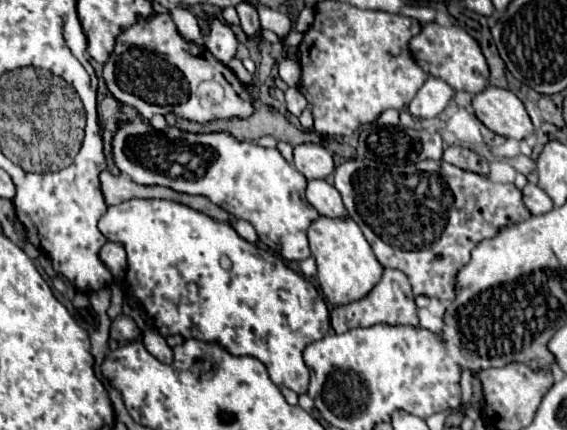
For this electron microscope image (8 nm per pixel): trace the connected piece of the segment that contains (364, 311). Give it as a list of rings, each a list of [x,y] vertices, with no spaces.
[[[385,269],[383,279],[373,287],[373,291],[363,297],[361,301],[355,301],[351,305],[341,305],[331,309],[331,327],[335,333],[345,333],[355,327],[371,327],[375,323],[403,323],[403,325],[419,325],[417,319],[417,307],[415,307],[415,295],[411,291],[411,283],[407,275],[395,269]]]

